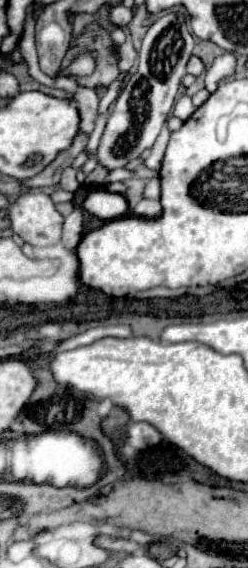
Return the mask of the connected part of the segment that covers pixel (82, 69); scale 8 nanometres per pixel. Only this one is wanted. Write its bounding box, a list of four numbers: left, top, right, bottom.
[58,52,96,76]

